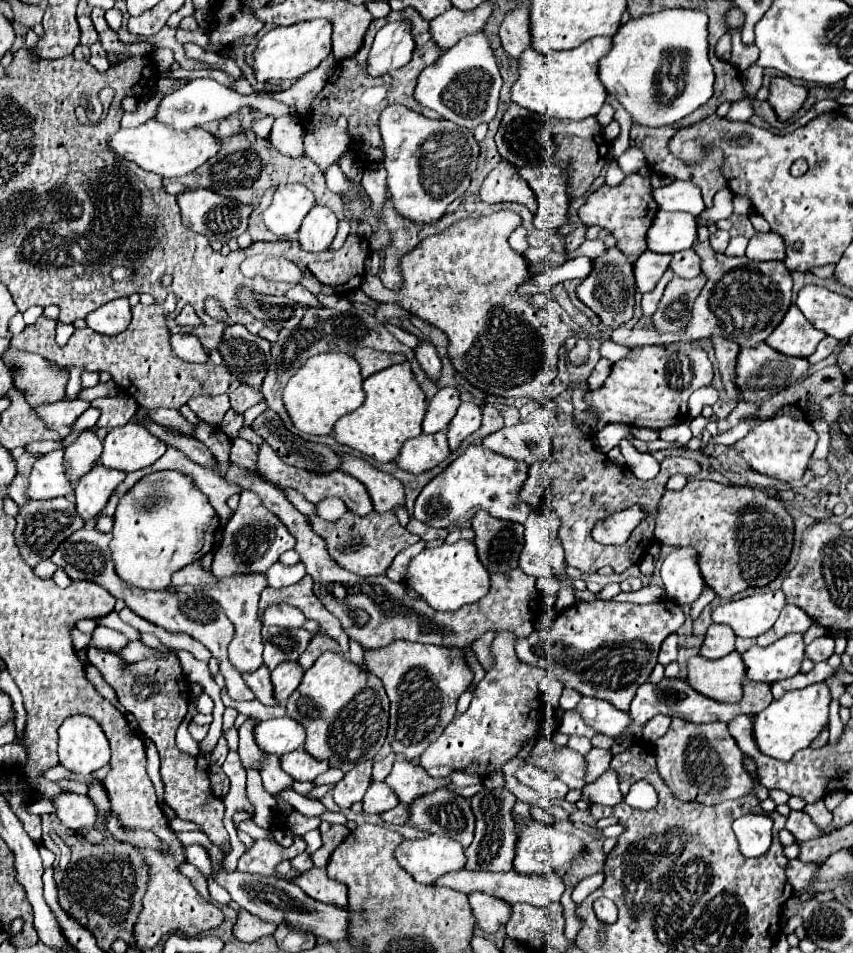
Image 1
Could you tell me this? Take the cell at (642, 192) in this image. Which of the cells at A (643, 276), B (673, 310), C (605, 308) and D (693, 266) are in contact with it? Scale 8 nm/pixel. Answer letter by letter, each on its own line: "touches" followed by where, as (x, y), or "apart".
A: touches (641, 254)
B: apart
C: touches (624, 253)
D: apart

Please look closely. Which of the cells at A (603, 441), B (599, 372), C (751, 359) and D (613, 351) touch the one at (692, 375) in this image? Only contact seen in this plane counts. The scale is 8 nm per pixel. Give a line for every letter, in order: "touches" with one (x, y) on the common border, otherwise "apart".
A: touches (618, 423)
B: touches (603, 381)
C: apart
D: touches (623, 358)

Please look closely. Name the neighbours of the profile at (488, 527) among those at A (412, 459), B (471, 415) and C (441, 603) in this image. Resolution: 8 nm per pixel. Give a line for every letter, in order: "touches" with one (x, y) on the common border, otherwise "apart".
A: apart
B: apart
C: touches (479, 559)

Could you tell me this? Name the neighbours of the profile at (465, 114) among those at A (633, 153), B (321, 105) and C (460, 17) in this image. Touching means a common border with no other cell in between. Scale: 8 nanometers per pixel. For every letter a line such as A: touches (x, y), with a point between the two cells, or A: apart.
A: apart
B: touches (419, 75)
C: touches (462, 38)

